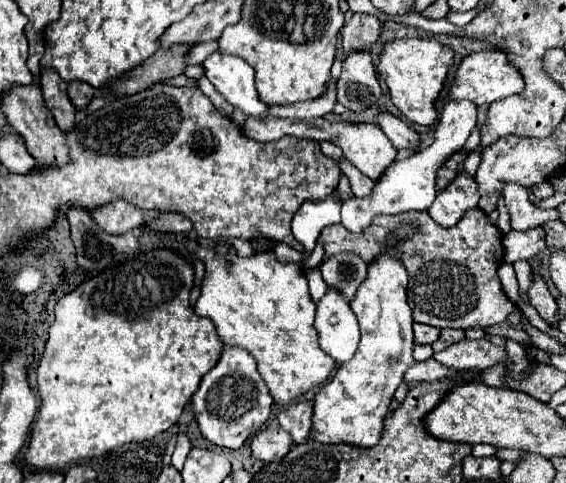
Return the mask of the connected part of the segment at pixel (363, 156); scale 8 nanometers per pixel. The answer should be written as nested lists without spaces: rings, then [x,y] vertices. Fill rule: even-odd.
[[[316,118],[314,120],[314,130],[308,130],[306,126],[306,134],[290,134],[296,138],[308,138],[308,140],[328,140],[336,146],[342,148],[344,158],[356,166],[362,174],[366,174],[368,178],[372,178],[374,182],[378,182],[378,178],[382,178],[384,170],[394,162],[396,158],[396,150],[392,146],[392,142],[386,138],[386,134],[374,126],[374,124],[348,124],[348,122],[328,122],[326,118]]]

